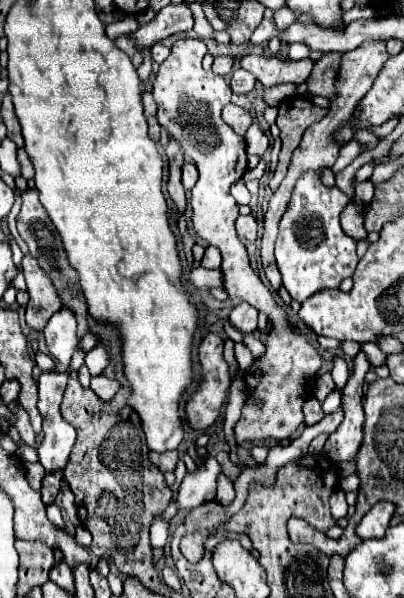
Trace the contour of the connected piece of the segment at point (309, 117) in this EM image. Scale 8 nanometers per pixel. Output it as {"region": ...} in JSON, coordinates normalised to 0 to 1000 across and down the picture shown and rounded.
{"region":[[[713,162],[688,176],[683,209],[693,212],[698,246],[693,246],[693,259],[688,259],[688,279],[668,303],[673,319],[688,319],[688,306],[698,306],[708,283],[718,276],[718,263],[723,263],[728,249],[743,242],[752,219],[807,192],[812,192],[812,186],[777,176],[762,162]]]}

